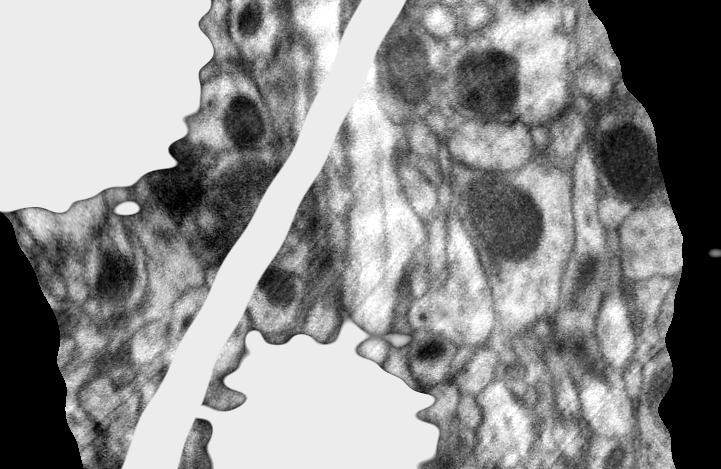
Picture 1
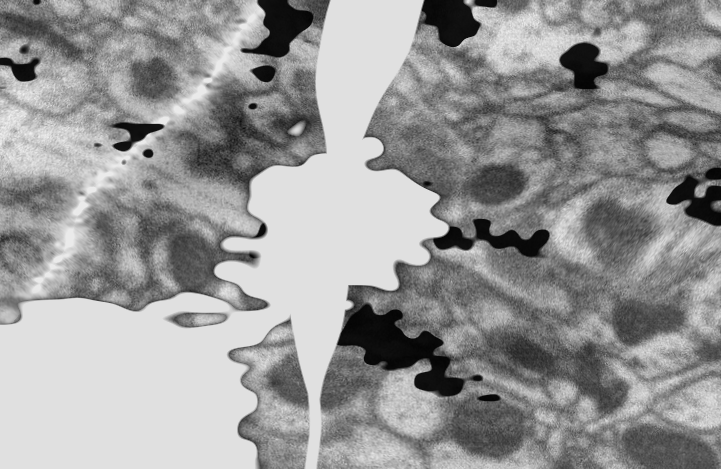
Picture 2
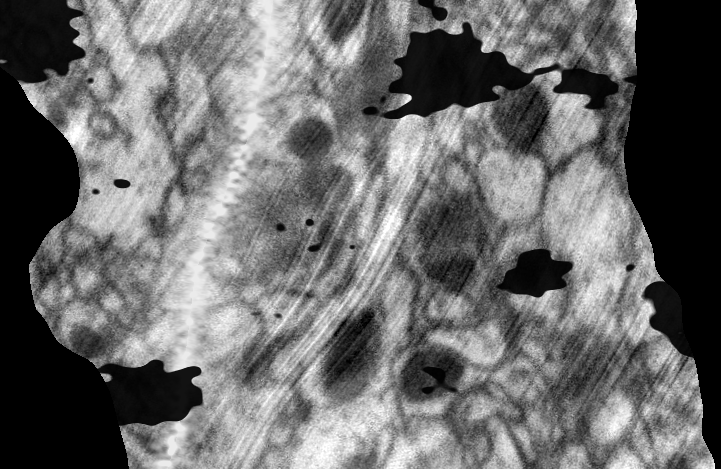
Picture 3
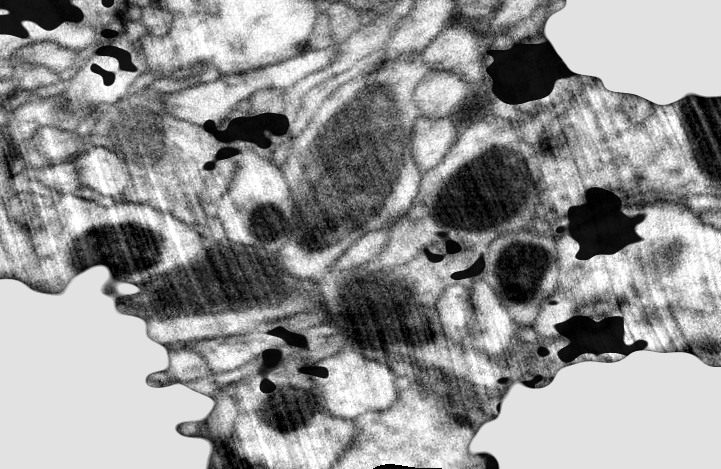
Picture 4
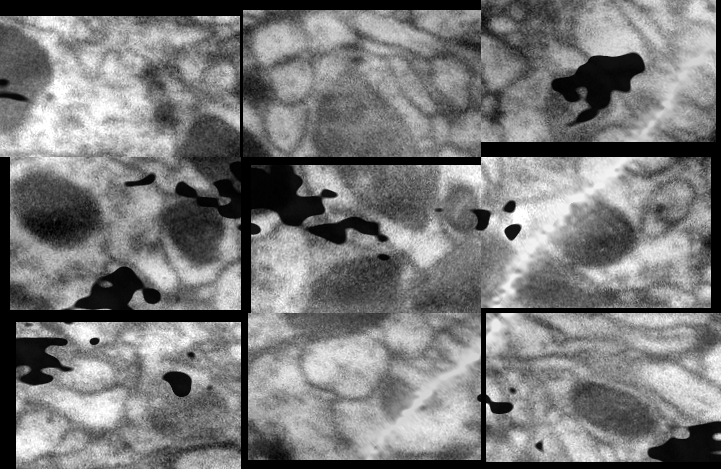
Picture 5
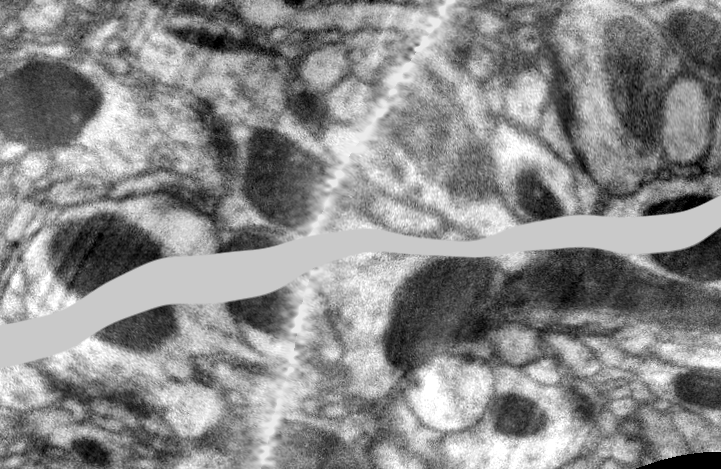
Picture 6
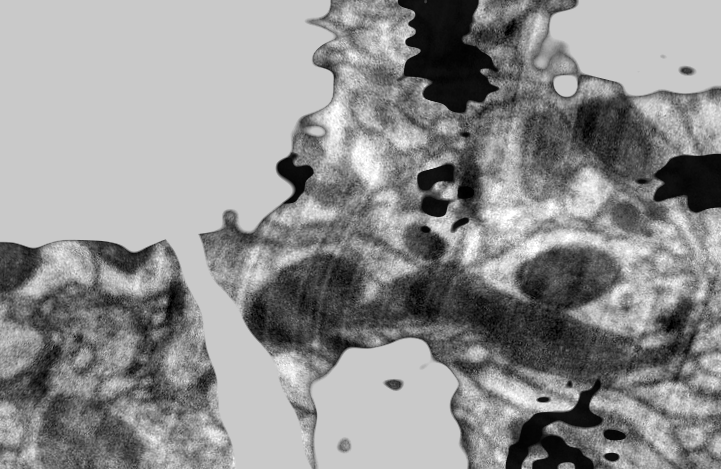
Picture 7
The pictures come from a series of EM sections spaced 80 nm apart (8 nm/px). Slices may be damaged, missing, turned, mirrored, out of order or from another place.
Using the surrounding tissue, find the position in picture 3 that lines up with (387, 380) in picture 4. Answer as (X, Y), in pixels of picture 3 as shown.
(513, 226)

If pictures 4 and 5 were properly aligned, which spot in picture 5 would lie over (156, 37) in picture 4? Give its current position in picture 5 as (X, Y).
(571, 2)

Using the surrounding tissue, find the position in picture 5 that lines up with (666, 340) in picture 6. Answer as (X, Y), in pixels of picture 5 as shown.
(556, 333)

